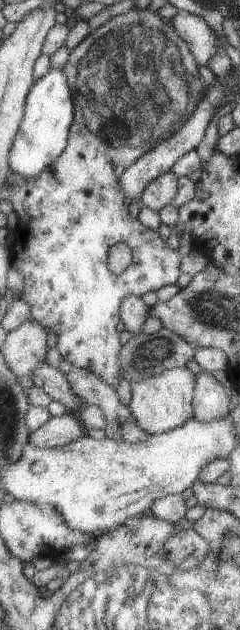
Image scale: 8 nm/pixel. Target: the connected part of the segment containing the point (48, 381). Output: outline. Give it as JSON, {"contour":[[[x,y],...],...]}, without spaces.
{"contour":[[[48,362],[41,364],[32,375],[36,387],[40,387],[43,391],[53,398],[54,401],[60,401],[75,413],[85,408],[84,402],[72,390],[72,385],[58,367],[51,366]]]}

